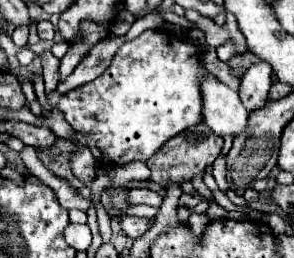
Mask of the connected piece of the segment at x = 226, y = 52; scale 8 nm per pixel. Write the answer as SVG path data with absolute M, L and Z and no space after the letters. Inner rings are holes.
M225 41L223 45L219 45L219 47L217 47L217 57L219 57L221 61L225 61L225 63L227 63L227 61L229 61L229 59L233 59L233 57L241 57L241 55L245 55L245 53L237 53L237 51L233 51L233 49L237 49L237 47L235 47L235 43L231 43L231 41L229 41L229 45L227 45L227 41Z

